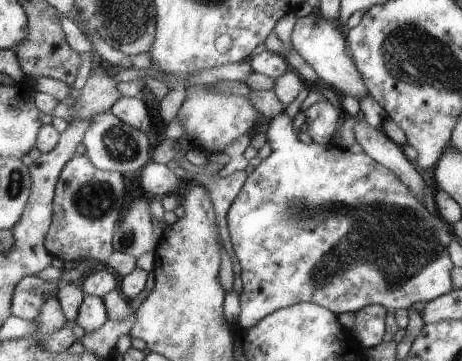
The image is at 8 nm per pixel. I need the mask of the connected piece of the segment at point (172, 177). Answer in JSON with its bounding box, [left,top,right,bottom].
[139,160,182,199]

